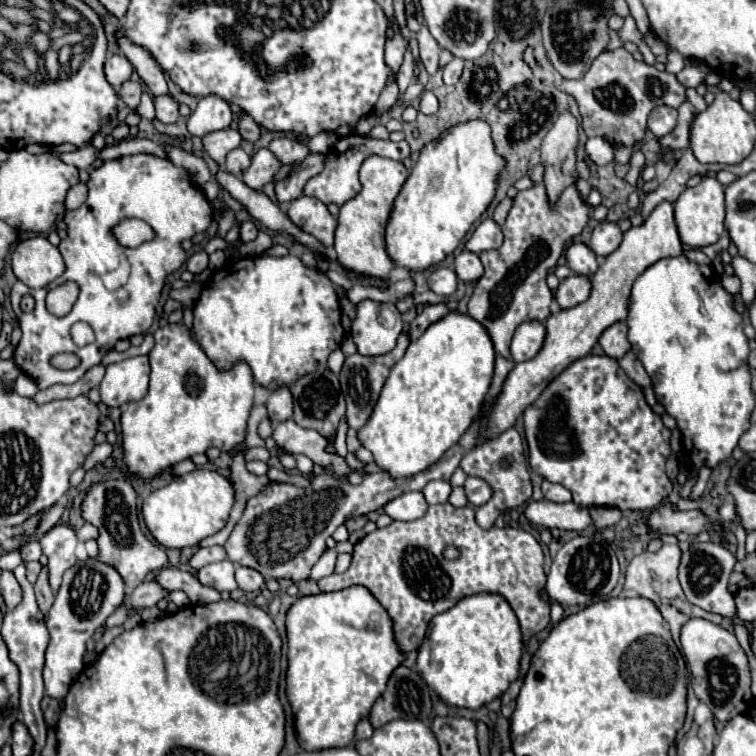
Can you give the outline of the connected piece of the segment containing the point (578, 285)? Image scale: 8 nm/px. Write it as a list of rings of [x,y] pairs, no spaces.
[[[572,274],[560,282],[560,286],[556,290],[556,300],[558,300],[560,308],[572,308],[572,306],[584,302],[590,296],[590,290],[592,290],[592,282],[588,276]]]

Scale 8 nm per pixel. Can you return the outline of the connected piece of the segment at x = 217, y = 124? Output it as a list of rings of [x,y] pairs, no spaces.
[[[206,96],[188,118],[188,132],[192,136],[206,136],[210,132],[229,128],[232,119],[233,112],[226,100],[220,96]]]

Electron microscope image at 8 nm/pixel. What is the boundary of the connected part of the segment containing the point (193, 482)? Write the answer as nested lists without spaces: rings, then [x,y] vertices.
[[[194,470],[172,478],[170,484],[150,492],[142,502],[146,528],[166,548],[196,546],[200,540],[220,532],[234,506],[234,488],[228,478],[214,470]]]

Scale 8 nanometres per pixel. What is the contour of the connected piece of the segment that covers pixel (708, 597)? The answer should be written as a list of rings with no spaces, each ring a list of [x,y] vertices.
[[[694,542],[684,550],[682,562],[680,562],[680,584],[686,594],[686,598],[704,608],[706,612],[720,614],[722,618],[732,620],[736,614],[734,596],[728,592],[728,576],[736,564],[736,556],[730,554],[726,548],[712,544],[712,542]]]

